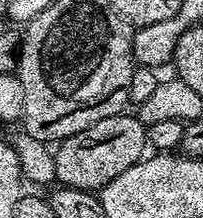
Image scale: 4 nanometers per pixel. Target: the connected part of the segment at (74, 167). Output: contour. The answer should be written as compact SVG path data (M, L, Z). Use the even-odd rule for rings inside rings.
M122 113L103 117L103 121L95 121L95 125L87 125L83 133L75 133L71 137L60 140L53 151L55 161L56 182L61 187L74 187L80 191L100 192L119 173L127 173L131 165L146 158L149 147L149 132L133 113Z

